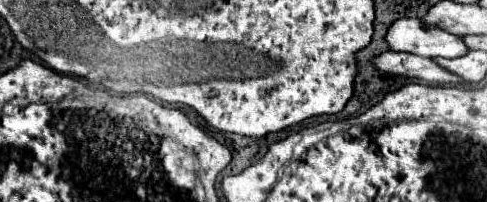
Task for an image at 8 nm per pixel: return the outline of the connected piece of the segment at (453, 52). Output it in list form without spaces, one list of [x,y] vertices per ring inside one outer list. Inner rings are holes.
[[[400,18],[400,20],[394,20],[386,32],[386,44],[390,50],[394,52],[408,52],[408,54],[416,54],[416,56],[422,56],[422,58],[436,58],[436,56],[442,56],[442,58],[458,58],[458,56],[464,56],[468,52],[468,48],[462,44],[462,38],[460,36],[454,36],[450,32],[442,32],[440,28],[422,28],[420,20],[418,18]]]

